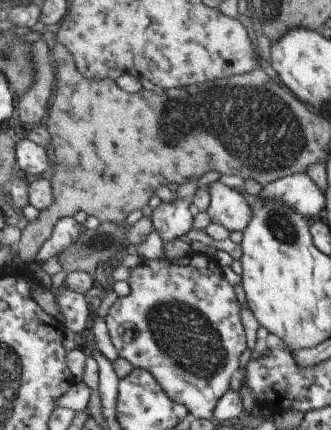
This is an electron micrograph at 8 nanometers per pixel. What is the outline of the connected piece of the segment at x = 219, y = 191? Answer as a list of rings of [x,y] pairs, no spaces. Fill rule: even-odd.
[[[217,180],[209,184],[211,206],[206,211],[212,223],[221,224],[230,232],[245,231],[253,219],[254,212],[249,200],[241,194],[239,188],[225,185]]]

